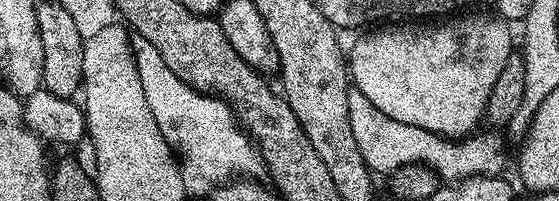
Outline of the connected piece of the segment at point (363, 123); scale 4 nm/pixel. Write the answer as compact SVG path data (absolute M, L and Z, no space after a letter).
M357 88L351 89L348 96L348 120L352 120L356 148L360 148L360 156L364 156L367 168L375 175L390 176L405 165L421 164L433 170L440 179L453 184L471 178L473 174L501 175L506 166L508 139L505 133L490 130L488 134L478 132L458 141L443 138L441 134L416 128L416 124L404 124L392 120L392 116L384 116L384 112L380 112L380 108L376 108L376 104Z

